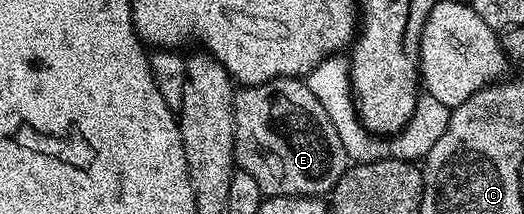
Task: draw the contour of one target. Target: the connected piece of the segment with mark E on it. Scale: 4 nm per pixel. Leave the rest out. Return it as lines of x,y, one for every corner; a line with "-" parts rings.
275,78
259,86
243,86
235,94
235,160
238,169
249,172
265,196
309,196
318,198
330,195
337,180
349,165
341,136
329,120
329,112
321,108
321,100
313,96
306,81
297,78

